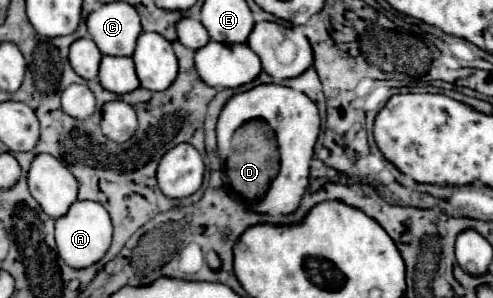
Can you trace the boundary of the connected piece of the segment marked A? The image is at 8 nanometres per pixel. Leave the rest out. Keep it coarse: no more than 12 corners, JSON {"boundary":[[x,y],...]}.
{"boundary":[[77,200],[55,220],[57,252],[75,270],[111,246],[111,218]]}

